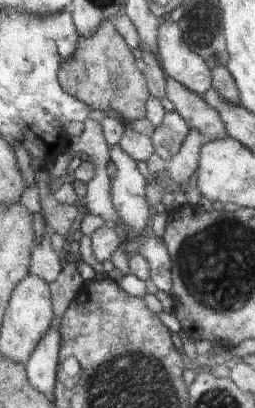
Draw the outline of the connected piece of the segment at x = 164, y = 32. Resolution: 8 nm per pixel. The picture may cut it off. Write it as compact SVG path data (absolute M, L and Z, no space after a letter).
M165 18L158 26L158 58L166 76L193 92L203 96L212 87L209 65L188 49L177 21Z

